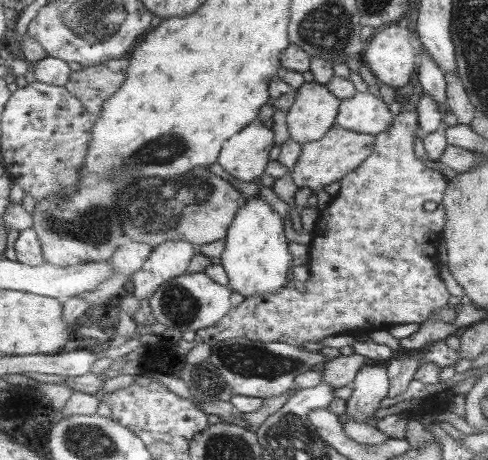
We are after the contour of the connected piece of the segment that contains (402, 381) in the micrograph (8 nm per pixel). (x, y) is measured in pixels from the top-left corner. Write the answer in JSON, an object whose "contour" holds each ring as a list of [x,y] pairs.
{"contour":[[[401,349],[397,356],[391,358],[388,364],[388,373],[390,376],[389,398],[401,396],[409,384],[416,379],[417,371],[422,365],[422,356],[418,351],[408,351]]]}

